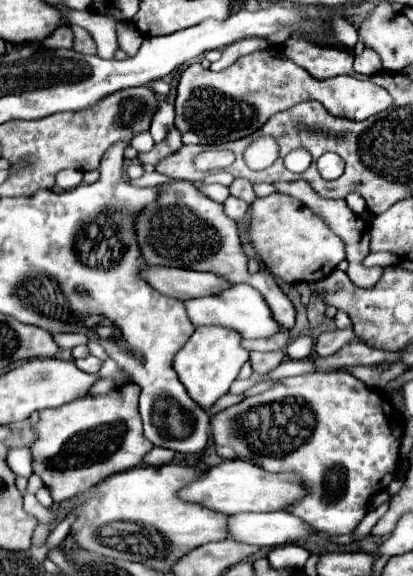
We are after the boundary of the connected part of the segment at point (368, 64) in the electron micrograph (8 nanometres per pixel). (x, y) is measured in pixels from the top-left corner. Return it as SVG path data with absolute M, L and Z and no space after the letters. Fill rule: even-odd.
M369 47L363 49L363 53L359 53L355 57L355 71L363 73L363 75L373 75L381 71L381 59L375 51L371 51Z

